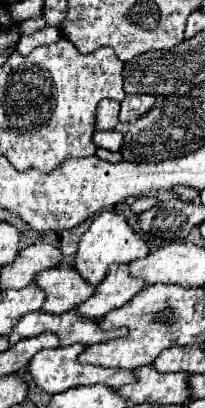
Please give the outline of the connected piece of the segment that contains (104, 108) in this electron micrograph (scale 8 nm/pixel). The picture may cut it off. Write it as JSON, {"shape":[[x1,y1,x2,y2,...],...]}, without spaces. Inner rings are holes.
{"shape":[[102,100,96,112,96,130,114,130,118,124,118,112,120,112,120,102]]}

